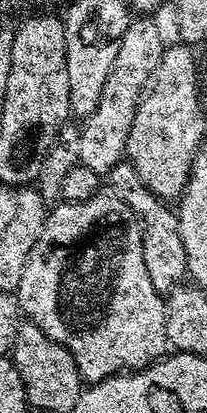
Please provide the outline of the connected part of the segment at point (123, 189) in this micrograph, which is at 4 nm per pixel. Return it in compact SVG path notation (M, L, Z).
M127 160L118 162L106 175L106 185L111 192L126 203L126 207L132 209L132 216L138 222L138 232L142 239L142 255L146 259L146 271L150 275L150 283L161 291L171 291L185 280L188 264L186 263L186 251L182 247L182 239L178 235L178 219L176 209L167 209L161 198L155 197L138 179L138 171Z

